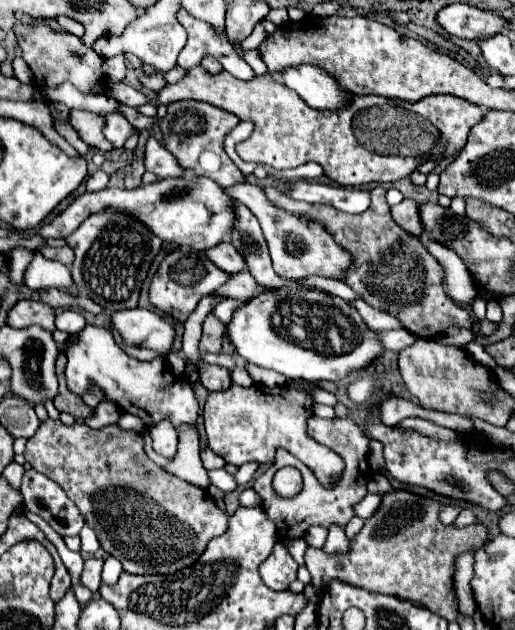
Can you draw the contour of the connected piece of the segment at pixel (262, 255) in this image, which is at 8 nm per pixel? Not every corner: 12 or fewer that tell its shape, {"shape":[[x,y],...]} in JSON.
{"shape":[[238,202],[230,244],[258,284],[282,288],[258,218]]}

